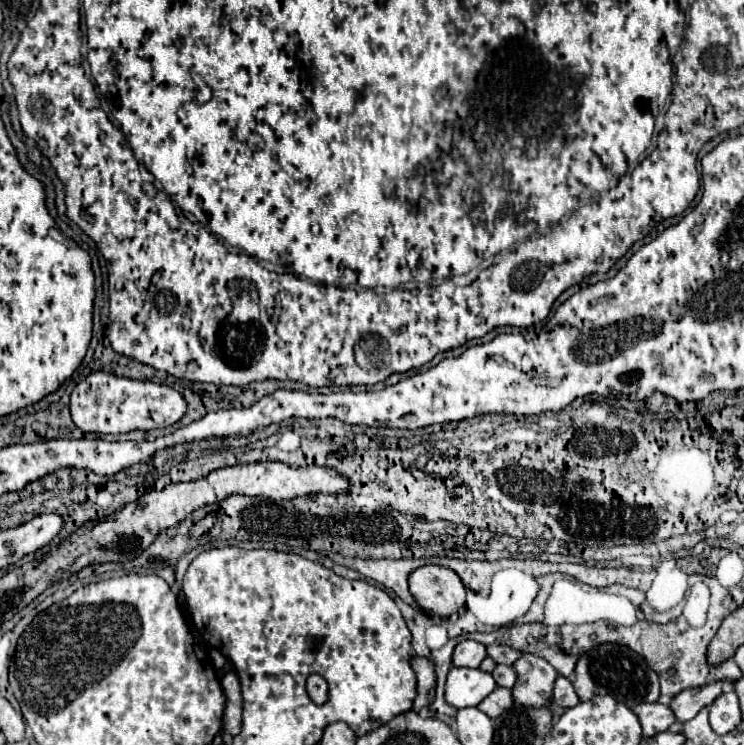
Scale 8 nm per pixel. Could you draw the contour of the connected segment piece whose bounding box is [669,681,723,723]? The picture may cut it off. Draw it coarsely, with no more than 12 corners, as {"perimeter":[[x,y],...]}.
{"perimeter":[[723,681],[681,691],[671,701],[679,723],[691,721],[723,691]]}

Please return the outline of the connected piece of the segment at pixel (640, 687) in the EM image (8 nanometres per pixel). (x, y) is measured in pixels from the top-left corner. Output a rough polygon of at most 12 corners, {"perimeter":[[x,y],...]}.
{"perimeter":[[599,645],[581,655],[581,701],[611,695],[627,707],[659,699],[659,677],[635,651]]}

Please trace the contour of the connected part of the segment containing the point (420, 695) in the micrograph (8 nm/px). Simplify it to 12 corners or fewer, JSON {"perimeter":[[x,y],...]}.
{"perimeter":[[413,657],[419,713],[435,697],[435,669],[425,657]]}

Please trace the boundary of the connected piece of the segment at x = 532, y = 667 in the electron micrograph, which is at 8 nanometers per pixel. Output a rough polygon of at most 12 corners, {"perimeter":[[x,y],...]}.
{"perimeter":[[525,653],[513,663],[513,701],[551,703],[557,671]]}

